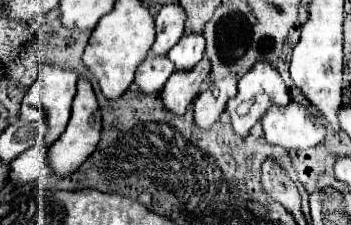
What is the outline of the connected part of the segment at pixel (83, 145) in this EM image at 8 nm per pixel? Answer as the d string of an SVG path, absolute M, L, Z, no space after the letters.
M79 78L77 80L77 94L73 98L71 120L69 120L65 132L49 148L49 164L53 168L53 174L67 176L73 170L77 170L77 166L81 166L81 162L85 162L85 158L93 154L99 138L101 138L101 110L99 110L99 104L97 104L97 98L95 98L95 92L93 92L93 86L89 84L89 80Z

